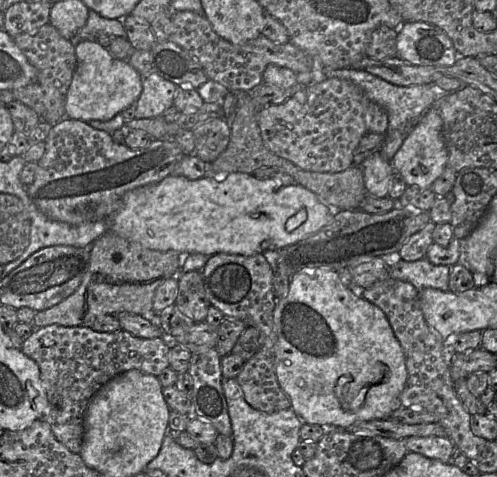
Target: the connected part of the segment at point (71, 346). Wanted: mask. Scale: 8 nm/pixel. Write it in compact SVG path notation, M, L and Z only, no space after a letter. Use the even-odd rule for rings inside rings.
M52 324L34 328L32 334L24 340L21 351L39 366L48 398L47 415L44 420L50 425L51 431L59 442L71 452L79 454L84 431L84 412L95 392L113 377L129 370L136 369L158 377L170 366L170 344L168 339L139 338L122 329L116 332L98 332L89 326L67 327Z

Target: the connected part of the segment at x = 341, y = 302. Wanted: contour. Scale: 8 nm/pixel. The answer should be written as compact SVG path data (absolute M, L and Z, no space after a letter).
M312 267L302 269L293 274L286 296L277 299L276 301L273 321L277 336L274 346L275 371L277 380L279 386L289 398L291 408L304 423L324 426L325 433L329 433L333 432L334 430L344 430L346 427L357 421L387 419L395 410L402 407L400 395L406 384L407 369L405 365L404 352L400 342L396 338L384 312L374 304L365 300L362 296L354 294L341 282L337 271L326 267Z

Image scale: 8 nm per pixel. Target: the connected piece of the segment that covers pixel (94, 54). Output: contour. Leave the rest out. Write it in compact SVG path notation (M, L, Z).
M90 41L75 45L75 54L77 65L65 103L68 118L85 122L107 121L136 103L142 92L143 78L128 60L119 60L103 46Z

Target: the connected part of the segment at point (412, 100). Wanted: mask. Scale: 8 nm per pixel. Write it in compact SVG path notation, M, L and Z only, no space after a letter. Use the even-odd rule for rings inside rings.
M314 68L311 72L312 83L319 83L329 78L349 80L358 85L370 101L383 107L388 116L388 130L385 133L384 143L380 149L381 156L391 161L401 147L403 140L413 124L433 105L435 100L448 93L435 83L413 86L393 85L369 72L355 69Z

